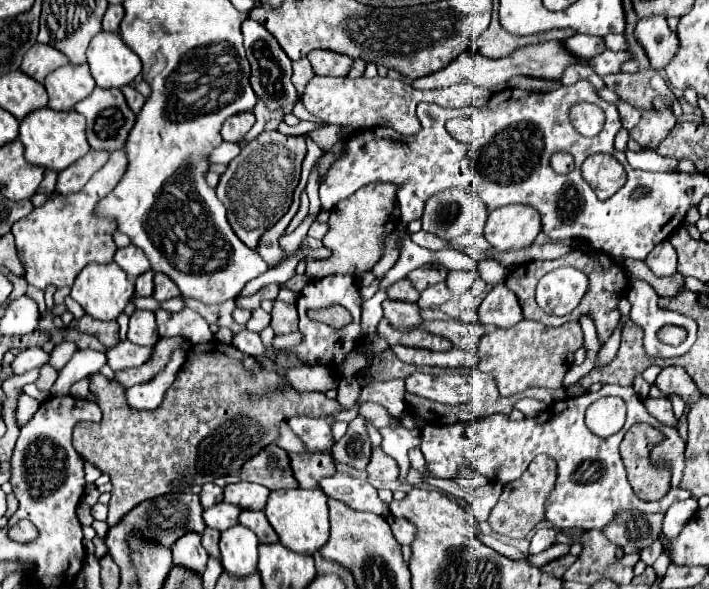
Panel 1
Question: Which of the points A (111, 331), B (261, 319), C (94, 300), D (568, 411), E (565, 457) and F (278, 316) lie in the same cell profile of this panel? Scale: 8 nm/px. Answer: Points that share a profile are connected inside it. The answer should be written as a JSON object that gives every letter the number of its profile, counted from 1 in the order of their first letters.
{"A":1,"B":2,"C":3,"D":4,"E":4,"F":5}

